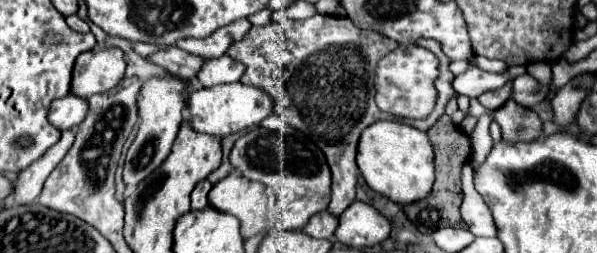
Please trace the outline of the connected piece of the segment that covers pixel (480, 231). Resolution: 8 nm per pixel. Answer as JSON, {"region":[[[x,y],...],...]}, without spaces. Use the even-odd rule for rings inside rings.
{"region":[[[470,163],[462,169],[462,189],[464,189],[464,203],[462,203],[462,219],[468,223],[468,229],[476,237],[496,237],[498,229],[488,211],[488,205],[474,189],[473,169]]]}

